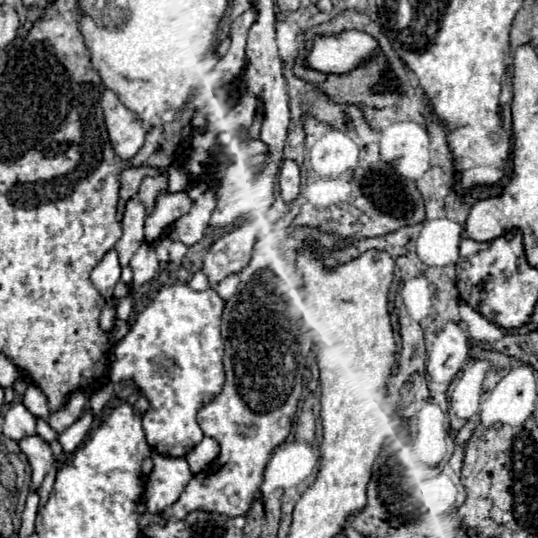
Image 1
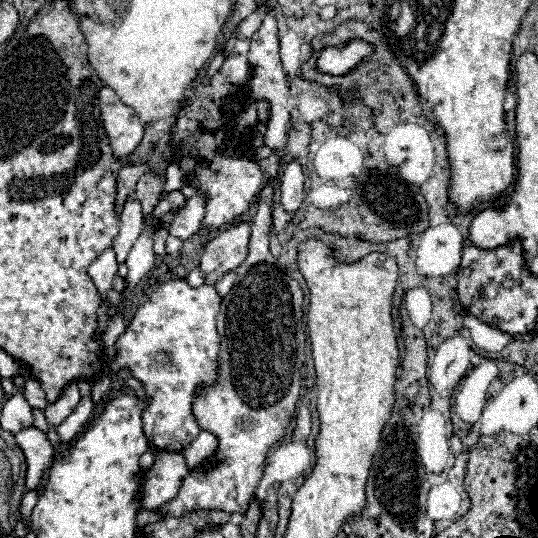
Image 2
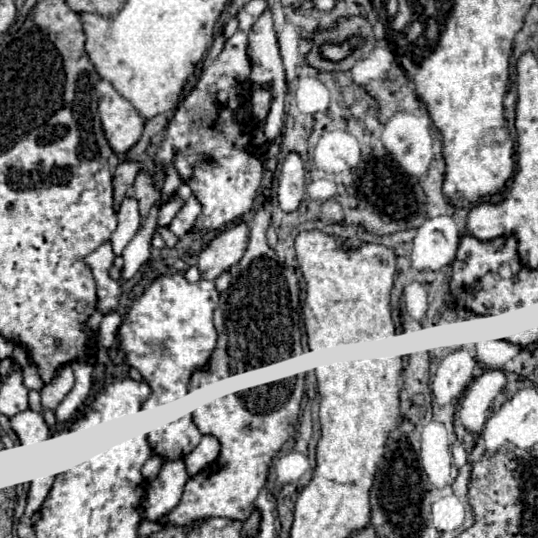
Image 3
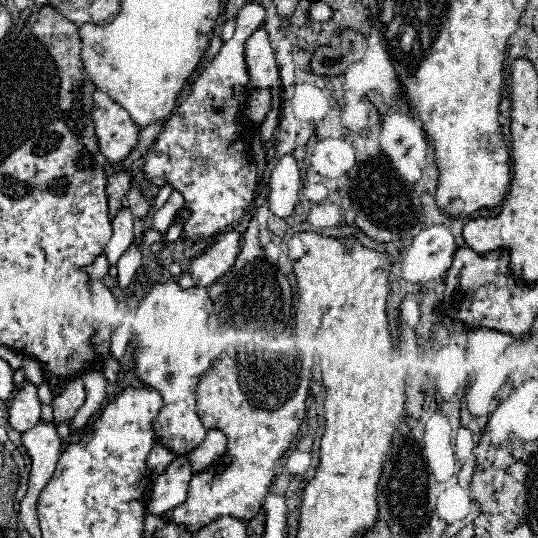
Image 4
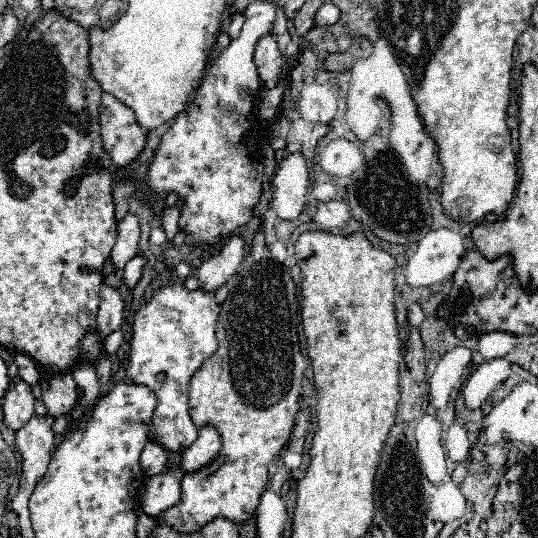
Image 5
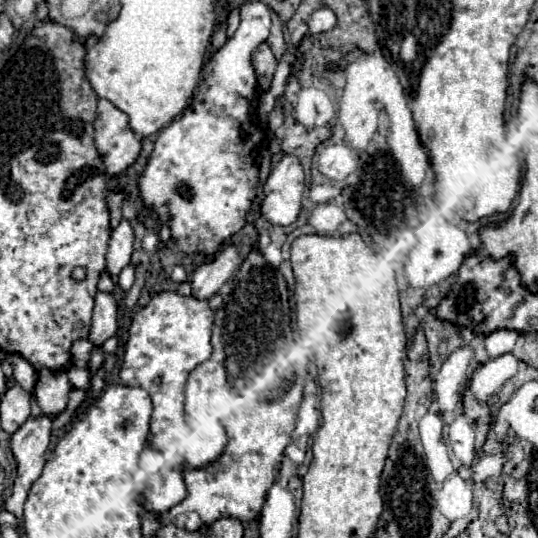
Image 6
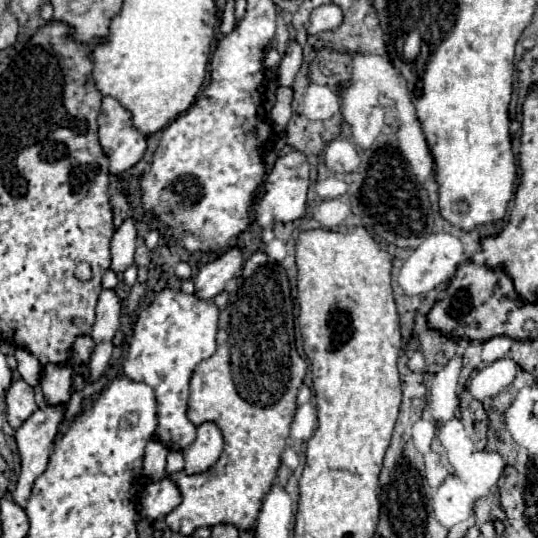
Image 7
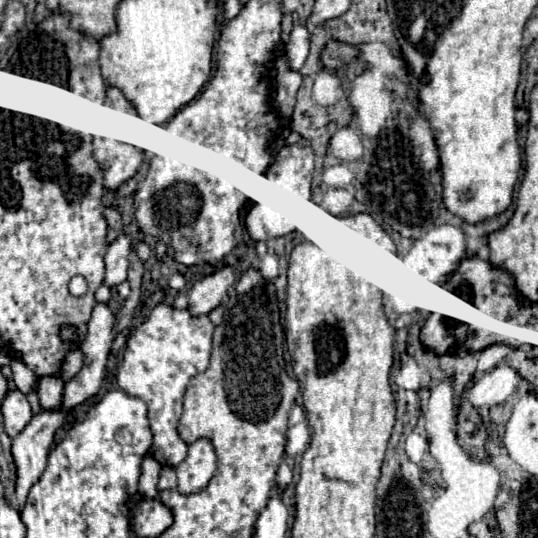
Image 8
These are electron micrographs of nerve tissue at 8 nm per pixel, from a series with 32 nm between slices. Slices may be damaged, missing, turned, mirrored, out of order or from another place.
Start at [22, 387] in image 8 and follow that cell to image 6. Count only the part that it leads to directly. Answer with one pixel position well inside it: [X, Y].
[25, 375]

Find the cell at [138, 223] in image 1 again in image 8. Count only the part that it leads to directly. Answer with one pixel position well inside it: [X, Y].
[117, 265]

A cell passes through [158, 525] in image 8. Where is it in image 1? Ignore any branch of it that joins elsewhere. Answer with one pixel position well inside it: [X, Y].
[170, 477]

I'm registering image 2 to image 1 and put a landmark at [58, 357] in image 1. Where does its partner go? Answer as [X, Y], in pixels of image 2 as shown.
[55, 351]

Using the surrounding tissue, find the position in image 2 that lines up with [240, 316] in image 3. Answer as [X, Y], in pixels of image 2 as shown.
[242, 322]

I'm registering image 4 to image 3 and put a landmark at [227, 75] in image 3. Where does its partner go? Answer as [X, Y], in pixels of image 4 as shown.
[222, 82]

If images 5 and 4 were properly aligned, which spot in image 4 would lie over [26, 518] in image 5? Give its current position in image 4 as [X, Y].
[33, 519]

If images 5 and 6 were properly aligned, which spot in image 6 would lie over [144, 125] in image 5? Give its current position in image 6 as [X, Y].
[139, 129]

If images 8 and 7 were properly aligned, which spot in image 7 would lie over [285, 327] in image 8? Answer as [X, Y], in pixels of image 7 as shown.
[294, 306]

